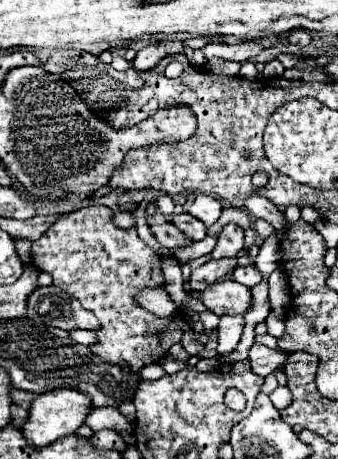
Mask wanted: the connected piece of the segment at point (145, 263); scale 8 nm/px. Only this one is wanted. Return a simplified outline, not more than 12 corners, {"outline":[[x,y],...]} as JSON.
{"outline":[[108,206],[62,214],[32,266],[96,318],[104,362],[140,374],[180,344],[184,314],[136,296],[162,258]]}

